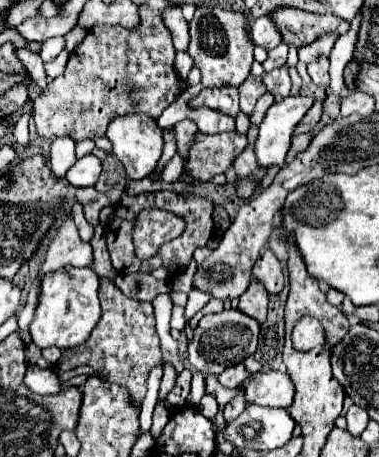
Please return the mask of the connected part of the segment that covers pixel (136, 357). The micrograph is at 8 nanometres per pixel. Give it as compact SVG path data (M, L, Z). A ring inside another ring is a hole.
M100 277L100 289L98 289L100 305L102 305L102 317L92 331L92 337L86 339L86 343L66 349L58 367L60 371L70 371L80 365L88 365L104 375L106 381L118 383L126 387L132 395L132 403L140 407L144 395L146 395L146 377L148 371L162 361L160 341L154 327L154 313L152 305L144 301L136 301L126 297L112 279Z

